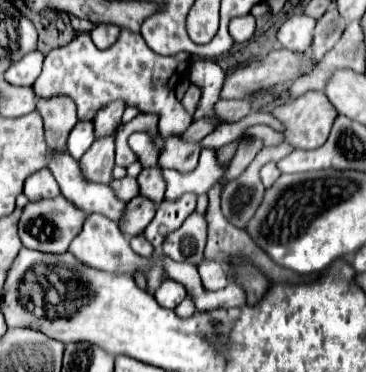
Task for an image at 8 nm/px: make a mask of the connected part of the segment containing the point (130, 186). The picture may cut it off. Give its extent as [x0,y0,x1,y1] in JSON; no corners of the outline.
[112,175,140,201]

